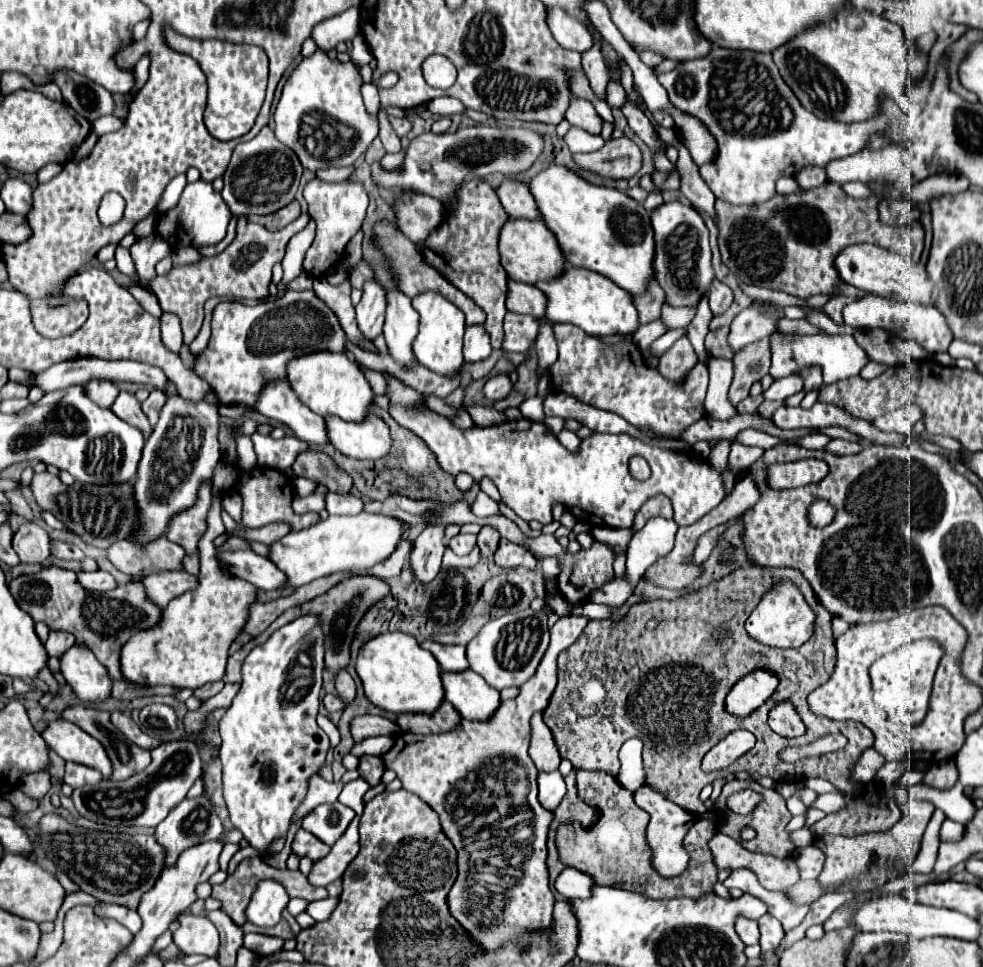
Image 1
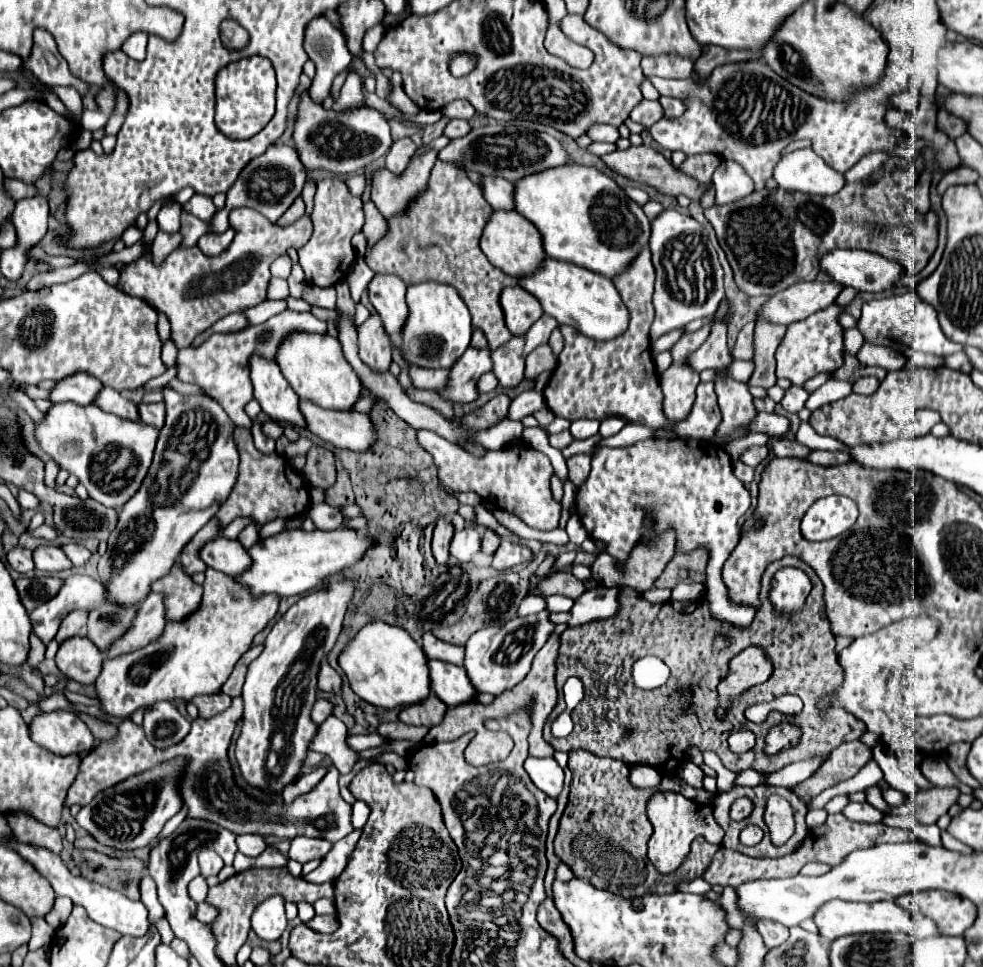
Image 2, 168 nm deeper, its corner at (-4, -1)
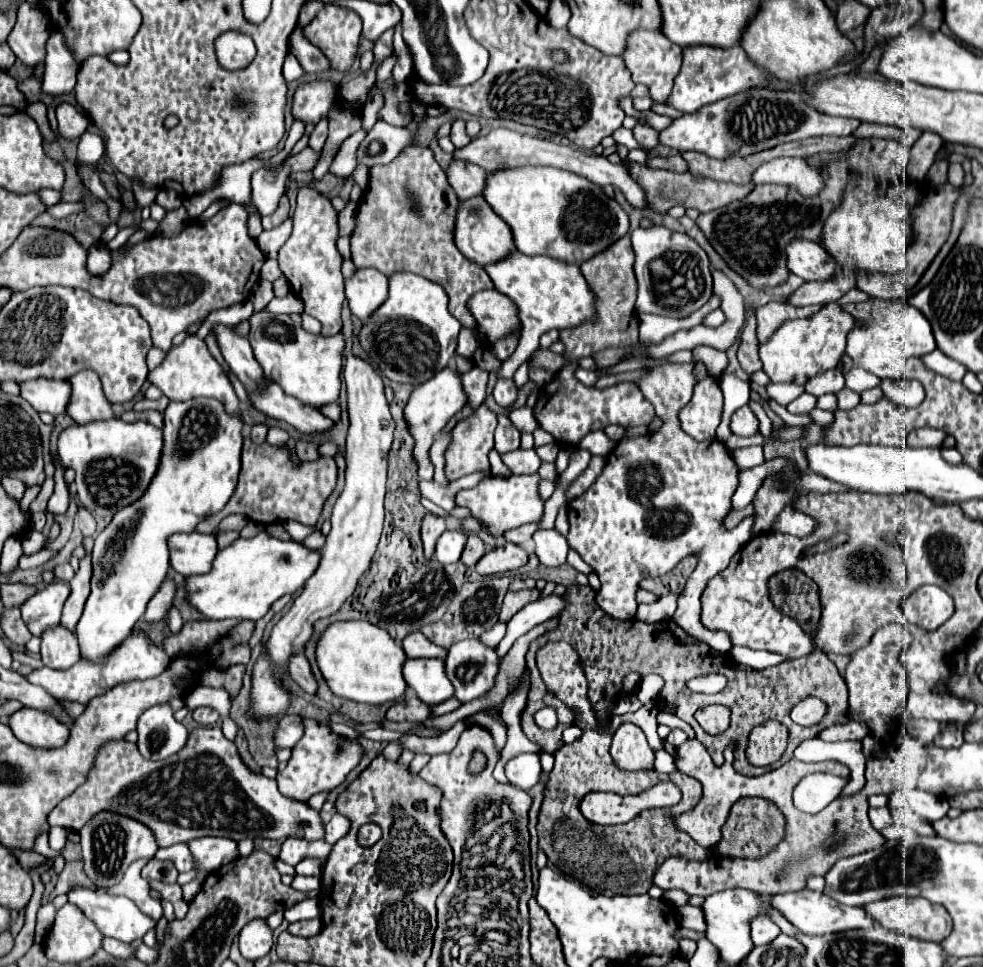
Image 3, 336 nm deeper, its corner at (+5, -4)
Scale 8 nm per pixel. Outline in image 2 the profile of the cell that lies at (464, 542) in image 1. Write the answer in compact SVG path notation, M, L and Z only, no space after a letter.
M465 527L463 531L455 531L453 541L451 541L451 555L461 561L467 563L471 561L471 557L481 549L481 537L473 527Z

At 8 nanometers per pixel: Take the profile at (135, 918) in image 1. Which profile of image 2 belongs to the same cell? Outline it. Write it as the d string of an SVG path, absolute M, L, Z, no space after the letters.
M9 835L5 841L1 841L1 845L13 849L15 853L19 853L21 857L25 857L27 861L31 861L35 865L35 869L47 877L47 881L53 885L55 893L57 895L67 895L75 905L81 905L87 909L89 917L105 927L111 927L123 935L131 935L131 937L143 937L147 931L149 931L149 919L147 919L147 909L143 907L141 901L133 901L129 897L125 897L123 893L119 891L113 891L105 885L99 885L99 883L91 883L83 877L73 877L67 869L67 865L61 861L61 857L57 857L53 851L49 849L41 849L37 845L31 845L31 843L21 843L15 835Z

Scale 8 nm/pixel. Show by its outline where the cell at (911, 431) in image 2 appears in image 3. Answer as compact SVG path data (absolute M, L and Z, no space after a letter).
M918 428L916 432L910 432L908 446L910 448L940 448L946 434L934 428Z

